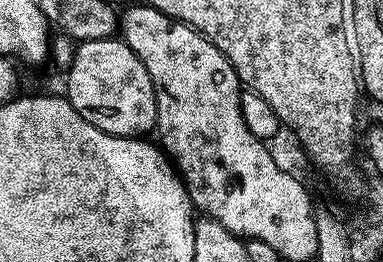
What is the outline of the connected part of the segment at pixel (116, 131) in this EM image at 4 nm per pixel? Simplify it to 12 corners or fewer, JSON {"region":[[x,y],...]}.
{"region":[[123,39],[81,40],[66,98],[98,130],[156,127],[146,66]]}

